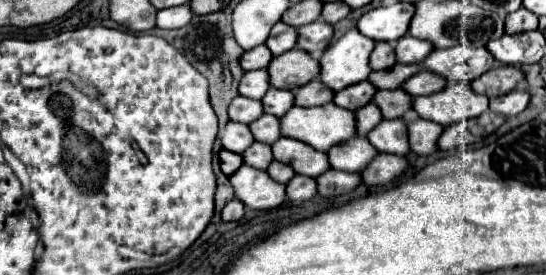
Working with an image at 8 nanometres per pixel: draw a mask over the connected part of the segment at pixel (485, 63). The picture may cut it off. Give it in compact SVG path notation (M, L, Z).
M459 44L445 50L433 50L425 58L423 68L443 76L447 82L471 84L477 76L491 70L493 64L495 60L485 48L469 48Z

